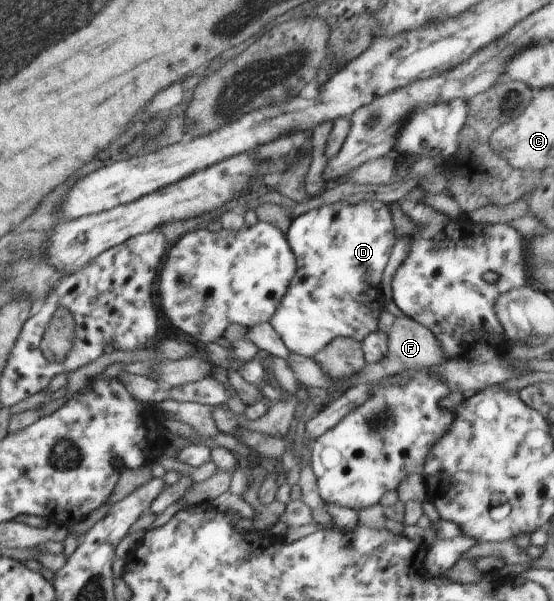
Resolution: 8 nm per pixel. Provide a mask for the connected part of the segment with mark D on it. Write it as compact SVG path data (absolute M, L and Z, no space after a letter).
M365 200L356 204L339 201L321 206L294 218L286 233L291 251L298 260L298 270L282 305L269 321L285 347L291 353L312 358L335 338L351 337L363 341L377 331L381 305L375 303L383 297L380 289L383 270L396 242L393 218L386 200Z

